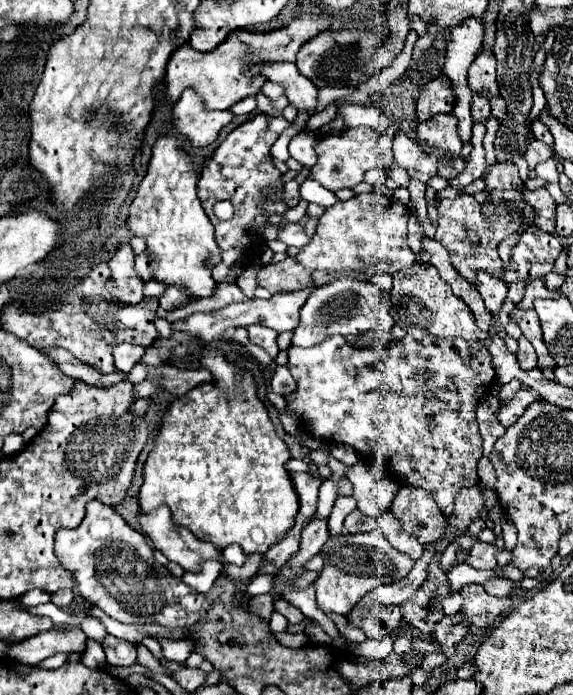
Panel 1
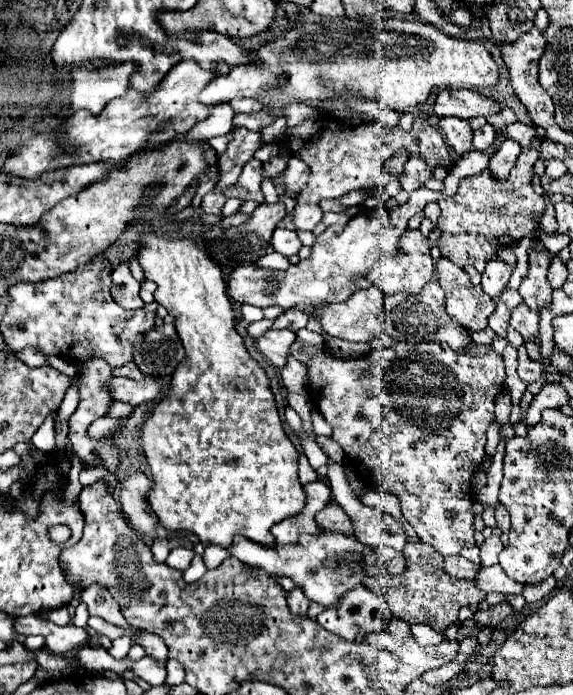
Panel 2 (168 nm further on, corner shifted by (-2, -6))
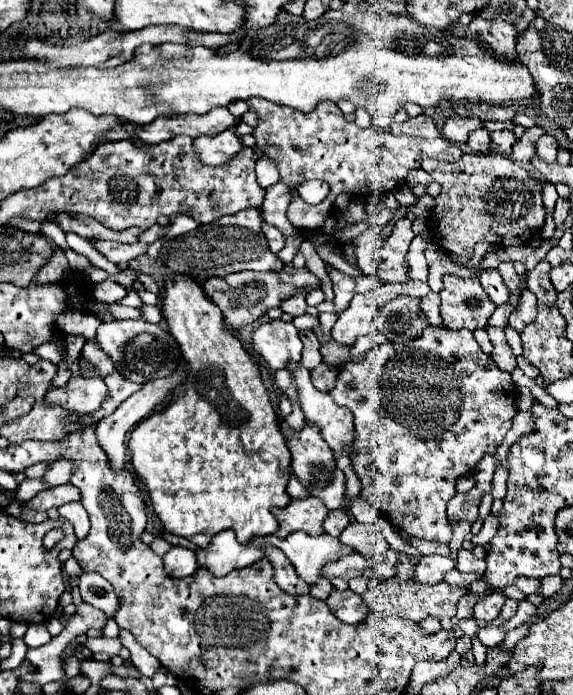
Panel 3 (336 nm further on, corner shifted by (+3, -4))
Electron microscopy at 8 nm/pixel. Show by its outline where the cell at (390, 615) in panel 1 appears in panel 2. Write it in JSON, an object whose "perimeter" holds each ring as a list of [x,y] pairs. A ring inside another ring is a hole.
{"perimeter":[[[356,586],[348,590],[332,608],[326,608],[316,620],[326,630],[350,642],[358,642],[364,634],[386,628],[390,618],[390,610],[380,596],[370,592],[366,586]]]}

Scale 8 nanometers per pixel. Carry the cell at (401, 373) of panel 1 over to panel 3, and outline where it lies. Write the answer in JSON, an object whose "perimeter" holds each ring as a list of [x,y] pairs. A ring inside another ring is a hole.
{"perimeter":[[[429,326],[429,330],[425,330],[419,338],[409,340],[409,342],[385,342],[381,346],[375,346],[373,350],[369,350],[361,360],[357,362],[347,362],[345,366],[341,366],[337,380],[335,380],[335,388],[329,392],[331,398],[339,404],[351,410],[353,414],[353,442],[349,444],[351,450],[351,466],[355,470],[355,474],[361,480],[361,494],[381,510],[381,514],[385,514],[389,518],[389,522],[397,528],[397,530],[405,530],[407,534],[413,534],[421,540],[435,540],[441,544],[449,544],[453,528],[451,522],[447,518],[447,502],[455,496],[455,482],[459,476],[467,476],[475,470],[477,462],[485,456],[485,454],[495,454],[497,446],[503,442],[507,430],[511,428],[513,416],[519,412],[515,406],[515,384],[511,380],[509,372],[499,370],[499,366],[493,362],[493,358],[489,354],[485,354],[477,340],[473,338],[471,330],[449,330],[449,328],[435,328]]]}

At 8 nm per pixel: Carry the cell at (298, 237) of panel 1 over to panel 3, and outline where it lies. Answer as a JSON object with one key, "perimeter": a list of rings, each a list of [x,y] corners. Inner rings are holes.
{"perimeter":[[[265,222],[265,226],[263,226],[263,234],[265,234],[265,238],[267,238],[269,248],[271,248],[273,254],[277,254],[277,252],[285,246],[285,236],[283,236],[281,230],[277,230],[275,226],[269,226],[269,224]]]}

